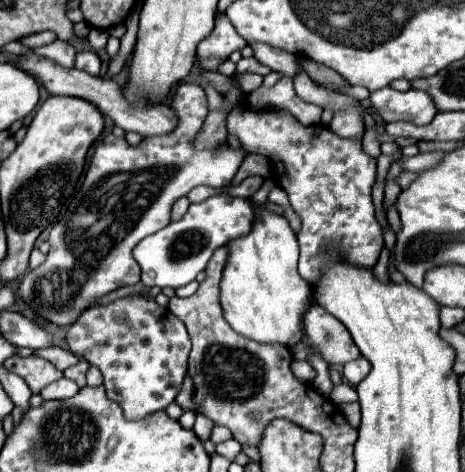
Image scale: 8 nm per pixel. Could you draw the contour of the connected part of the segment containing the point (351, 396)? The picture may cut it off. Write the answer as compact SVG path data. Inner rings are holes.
M341 383L334 385L331 400L337 404L357 402L358 395L352 386L346 383Z

